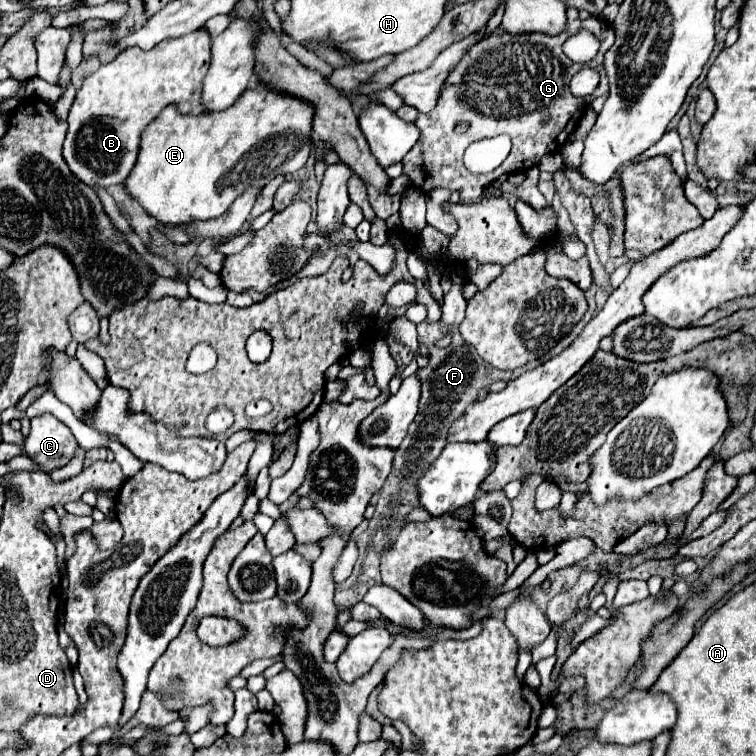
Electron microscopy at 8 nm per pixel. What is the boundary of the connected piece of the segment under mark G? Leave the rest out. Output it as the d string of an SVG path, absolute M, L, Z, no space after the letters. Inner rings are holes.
M571 6L567 8L567 28L555 36L539 32L509 34L503 26L497 26L451 70L451 76L445 80L443 92L431 112L419 114L409 106L401 106L397 110L401 120L413 122L421 130L421 138L413 152L403 158L403 174L409 178L409 186L419 188L421 192L431 192L433 188L449 188L451 192L461 194L461 202L473 202L481 198L483 190L487 190L503 172L527 172L541 160L543 154L559 152L577 128L577 120L581 120L583 108L591 102L589 96L575 98L569 92L569 80L583 66L599 70L599 60L613 46L613 42L615 34L609 22L597 16L591 16L583 22L579 20L577 10ZM579 28L591 30L597 40L601 40L597 58L589 64L575 64L561 50L563 42ZM461 120L467 122L469 128L467 132L457 134L455 126ZM499 134L507 134L513 140L513 150L507 160L489 174L469 172L463 166L465 148L475 140Z

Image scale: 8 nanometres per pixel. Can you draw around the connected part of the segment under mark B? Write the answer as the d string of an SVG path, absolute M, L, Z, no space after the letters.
M195 30L181 38L163 40L149 52L139 48L127 48L111 64L105 64L91 76L87 76L81 90L75 96L75 102L67 118L69 128L63 144L63 160L67 162L69 170L91 188L109 188L113 184L121 184L135 166L141 132L147 128L151 120L155 120L155 116L165 106L173 104L181 114L195 114L199 110L201 86L209 70L209 62L211 36L205 30Z

